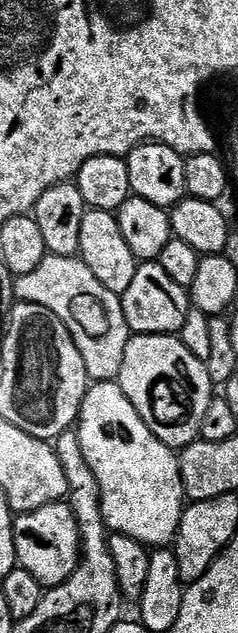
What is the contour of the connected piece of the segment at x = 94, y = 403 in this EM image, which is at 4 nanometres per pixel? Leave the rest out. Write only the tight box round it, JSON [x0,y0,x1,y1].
[74,381,186,550]

